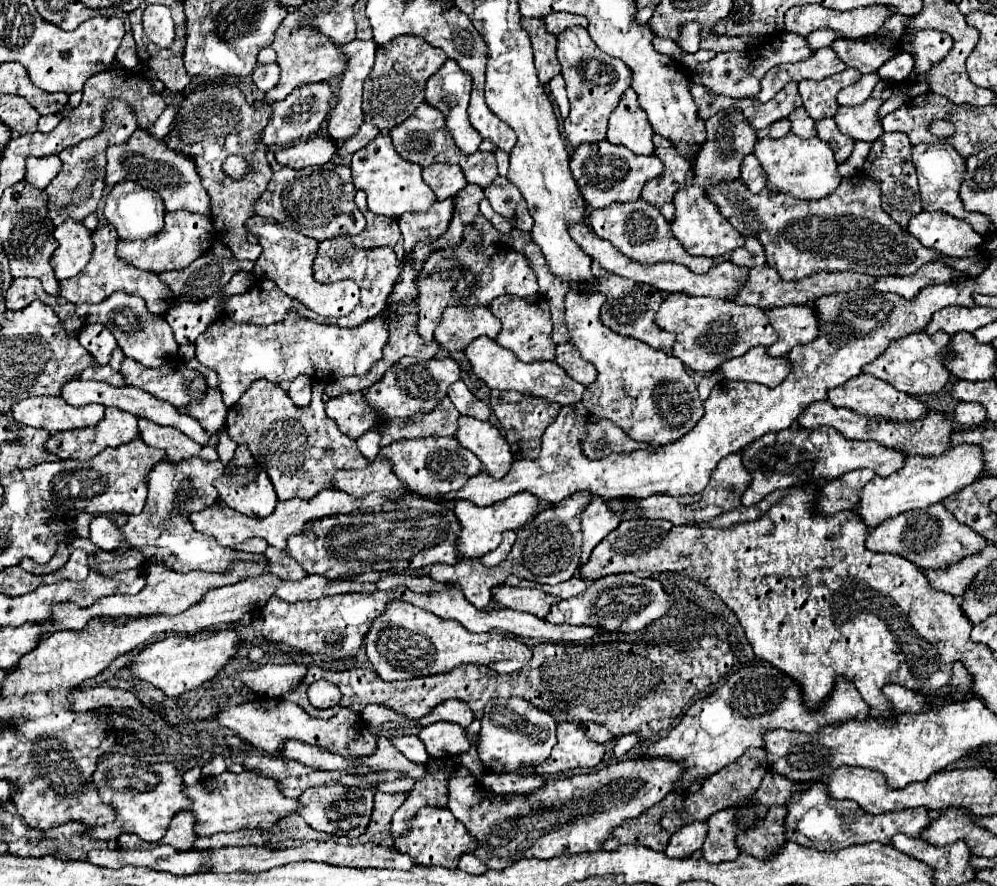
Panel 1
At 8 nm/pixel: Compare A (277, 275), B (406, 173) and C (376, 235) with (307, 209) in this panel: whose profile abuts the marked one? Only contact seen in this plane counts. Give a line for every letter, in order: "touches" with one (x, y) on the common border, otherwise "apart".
A: touches (287, 227)
B: touches (352, 178)
C: touches (362, 215)

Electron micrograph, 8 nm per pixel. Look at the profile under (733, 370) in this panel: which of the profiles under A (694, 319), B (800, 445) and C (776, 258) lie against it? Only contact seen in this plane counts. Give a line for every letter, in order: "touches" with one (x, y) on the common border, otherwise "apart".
A: touches (742, 354)
B: apart
C: apart

